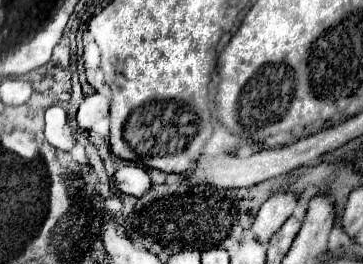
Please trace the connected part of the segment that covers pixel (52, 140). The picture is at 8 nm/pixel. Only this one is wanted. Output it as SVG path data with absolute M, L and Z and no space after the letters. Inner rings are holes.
M53 104L45 112L45 138L51 146L59 150L73 150L75 140L67 138L65 134L65 124L67 124L67 114L59 104Z

